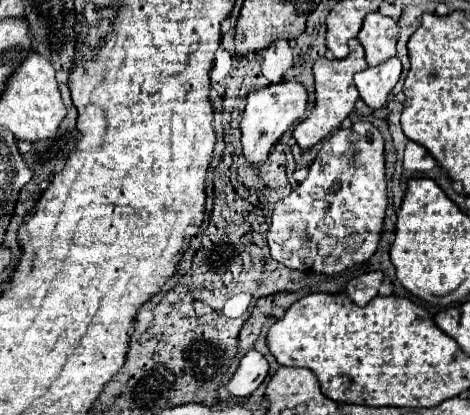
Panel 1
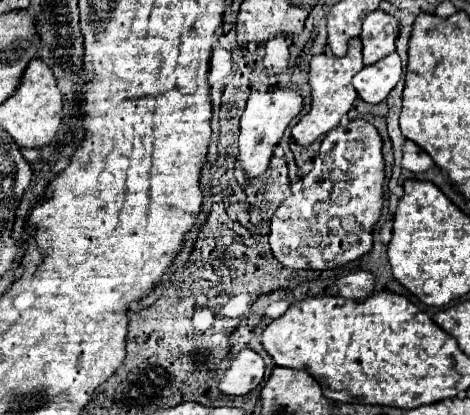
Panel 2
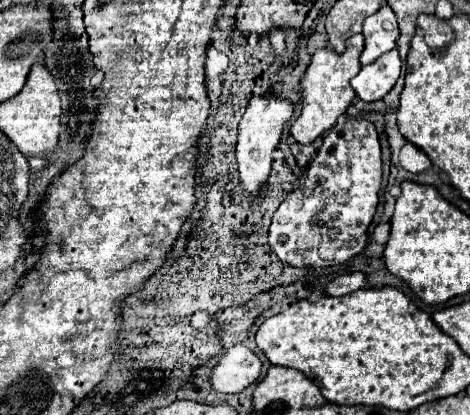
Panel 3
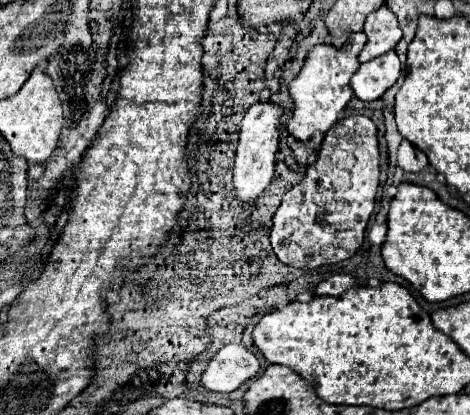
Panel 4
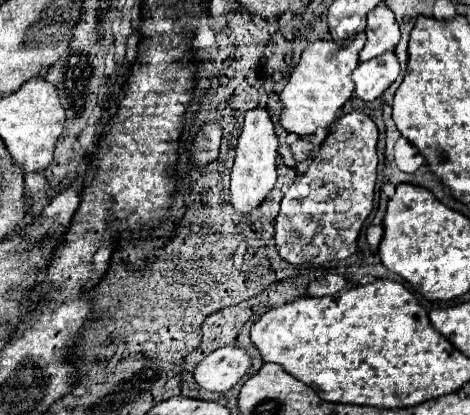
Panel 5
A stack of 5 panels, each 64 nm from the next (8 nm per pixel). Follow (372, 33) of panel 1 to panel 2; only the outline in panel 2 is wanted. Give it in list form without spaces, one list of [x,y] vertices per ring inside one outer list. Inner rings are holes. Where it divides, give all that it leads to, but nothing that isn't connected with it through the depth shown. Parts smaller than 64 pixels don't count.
[[[374,10],[366,16],[360,40],[364,44],[364,64],[374,64],[380,58],[394,52],[398,38],[398,22],[384,10]]]

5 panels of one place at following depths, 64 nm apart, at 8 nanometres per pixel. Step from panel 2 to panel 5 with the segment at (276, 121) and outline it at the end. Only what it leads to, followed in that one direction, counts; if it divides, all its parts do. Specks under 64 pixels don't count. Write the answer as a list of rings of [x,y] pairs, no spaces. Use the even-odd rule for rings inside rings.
[[[266,108],[248,110],[244,116],[242,134],[236,146],[236,160],[230,174],[230,202],[236,212],[252,214],[272,192],[276,184],[276,158],[278,158],[278,138]]]

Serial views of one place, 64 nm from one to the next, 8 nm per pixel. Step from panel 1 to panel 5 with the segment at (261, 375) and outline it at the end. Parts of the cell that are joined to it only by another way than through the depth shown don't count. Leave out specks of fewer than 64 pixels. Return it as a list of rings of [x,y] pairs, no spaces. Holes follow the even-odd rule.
[[[224,346],[204,356],[194,368],[194,380],[210,392],[226,392],[248,372],[250,362],[252,358],[244,350]]]

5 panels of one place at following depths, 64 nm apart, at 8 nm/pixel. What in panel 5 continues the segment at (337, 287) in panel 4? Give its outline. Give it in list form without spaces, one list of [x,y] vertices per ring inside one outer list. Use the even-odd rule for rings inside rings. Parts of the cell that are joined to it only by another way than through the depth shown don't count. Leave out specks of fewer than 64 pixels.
[[[330,272],[330,274],[326,274],[326,276],[322,276],[322,278],[314,280],[314,282],[310,282],[308,288],[306,288],[306,294],[308,294],[308,296],[316,296],[316,298],[332,296],[332,294],[336,294],[338,290],[342,290],[344,286],[346,286],[346,280],[344,280],[342,276]]]

